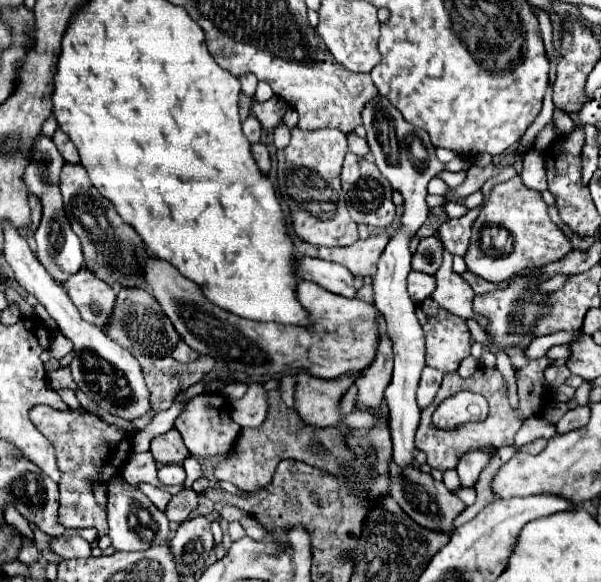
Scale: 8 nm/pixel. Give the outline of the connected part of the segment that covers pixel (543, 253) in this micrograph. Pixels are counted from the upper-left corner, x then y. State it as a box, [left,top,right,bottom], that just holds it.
[465,181,571,283]

